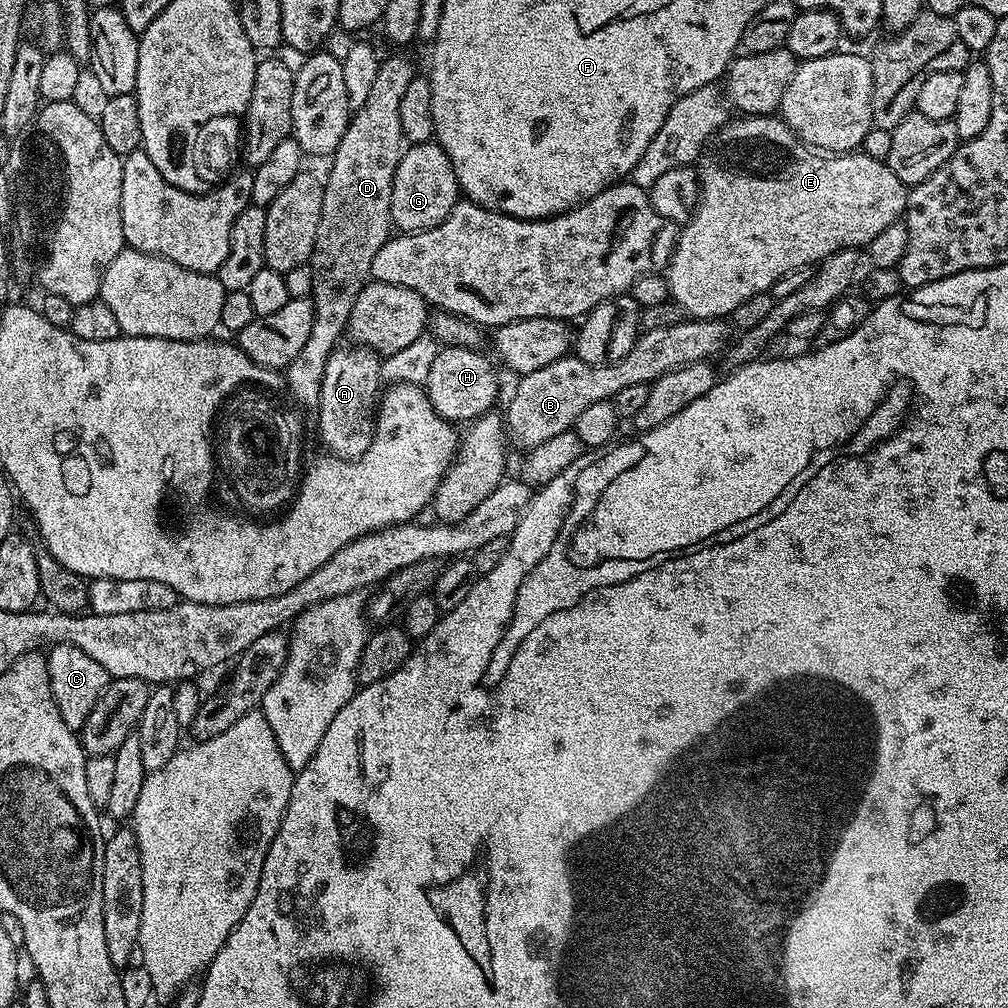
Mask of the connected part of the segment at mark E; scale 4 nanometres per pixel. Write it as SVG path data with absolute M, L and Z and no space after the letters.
M779 115L746 116L729 119L728 123L712 135L711 140L704 146L704 151L698 160L698 175L700 177L700 203L696 206L696 213L688 223L679 229L676 238L676 249L668 261L666 279L668 281L668 295L678 305L681 313L687 314L694 320L719 320L731 317L734 310L746 298L754 298L754 294L768 292L778 278L790 274L799 268L819 265L830 254L843 248L863 249L871 240L878 238L881 230L886 230L895 220L901 219L908 206L908 188L890 170L890 166L883 160L870 158L863 150L841 152L839 154L821 154L808 145L802 143L786 126L786 122Z

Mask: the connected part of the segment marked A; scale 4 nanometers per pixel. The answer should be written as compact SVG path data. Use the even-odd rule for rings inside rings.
M345 346L337 347L335 352L330 354L330 362L326 362L326 374L322 378L322 390L320 391L320 398L318 401L318 409L320 408L320 432L318 428L318 436L320 436L325 444L327 451L335 456L341 456L346 460L356 460L362 454L366 454L366 450L372 444L372 435L376 433L376 414L378 405L382 395L382 383L380 384L380 363L381 357L372 349L363 346L351 346L352 348L344 348Z

